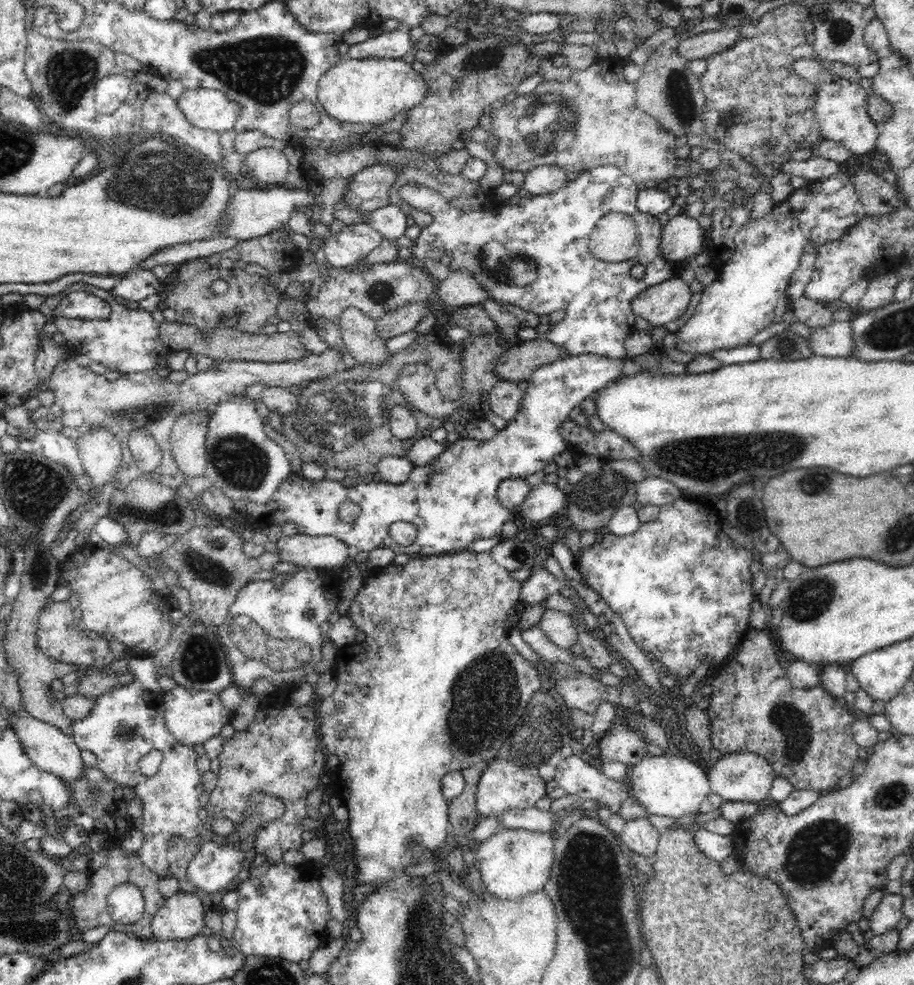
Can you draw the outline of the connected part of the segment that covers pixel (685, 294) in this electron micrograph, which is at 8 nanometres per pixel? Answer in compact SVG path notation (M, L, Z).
M672 277L642 291L632 300L631 307L635 316L648 320L652 326L663 327L686 312L692 294L689 284Z

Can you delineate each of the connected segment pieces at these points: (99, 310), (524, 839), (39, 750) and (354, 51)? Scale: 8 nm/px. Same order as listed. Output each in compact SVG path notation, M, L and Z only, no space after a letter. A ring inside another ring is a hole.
M76 290L64 296L54 311L56 315L71 319L98 320L108 317L111 308L105 300L89 292Z
M502 829L478 843L478 860L482 884L498 898L513 898L544 890L550 877L551 865L555 862L555 832L532 833L517 829Z
M8 710L10 728L17 733L24 744L26 756L46 772L54 773L64 781L71 783L83 773L84 763L80 758L81 748L73 741L73 737L60 732L53 724L38 720L30 715L18 716L15 711Z
M410 26L393 31L380 31L379 35L367 41L349 46L350 57L402 57L412 51Z

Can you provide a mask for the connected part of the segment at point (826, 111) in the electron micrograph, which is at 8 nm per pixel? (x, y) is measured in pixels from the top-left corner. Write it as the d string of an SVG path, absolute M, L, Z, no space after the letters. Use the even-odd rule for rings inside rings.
M836 76L834 80L818 85L815 100L815 120L819 124L820 139L832 140L845 147L851 154L870 152L877 144L880 126L870 120L867 112L869 89L864 82L855 83L846 77Z

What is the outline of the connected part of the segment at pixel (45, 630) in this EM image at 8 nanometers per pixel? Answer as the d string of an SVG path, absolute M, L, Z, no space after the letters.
M66 601L47 603L40 609L38 615L36 633L38 648L52 660L78 665L78 669L88 665L94 665L99 669L114 661L109 649L110 638L86 632L80 625L81 623L74 619L74 608L70 603Z

